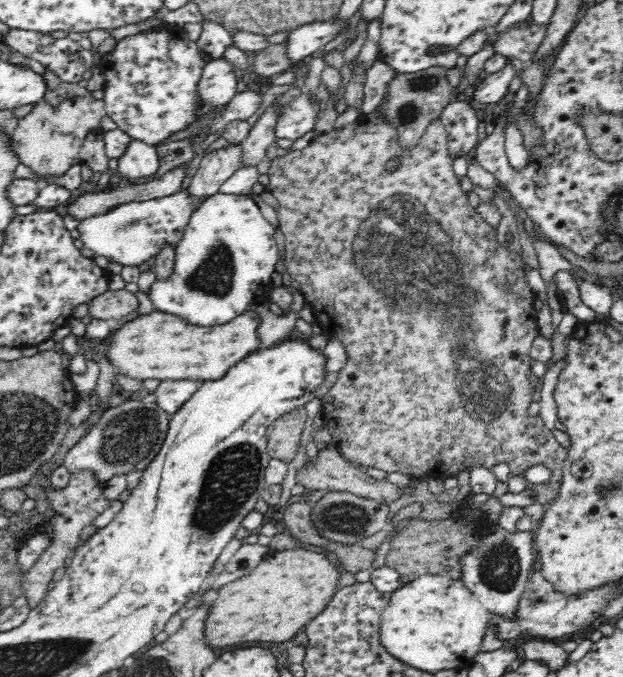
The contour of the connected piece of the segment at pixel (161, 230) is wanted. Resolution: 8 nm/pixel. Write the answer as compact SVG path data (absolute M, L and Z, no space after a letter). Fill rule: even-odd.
M188 190L176 191L174 195L139 201L128 201L99 215L82 220L77 230L84 247L104 256L108 261L125 266L145 268L156 258L167 244L176 249L182 241L186 225L192 212L202 204L204 197L189 196Z

